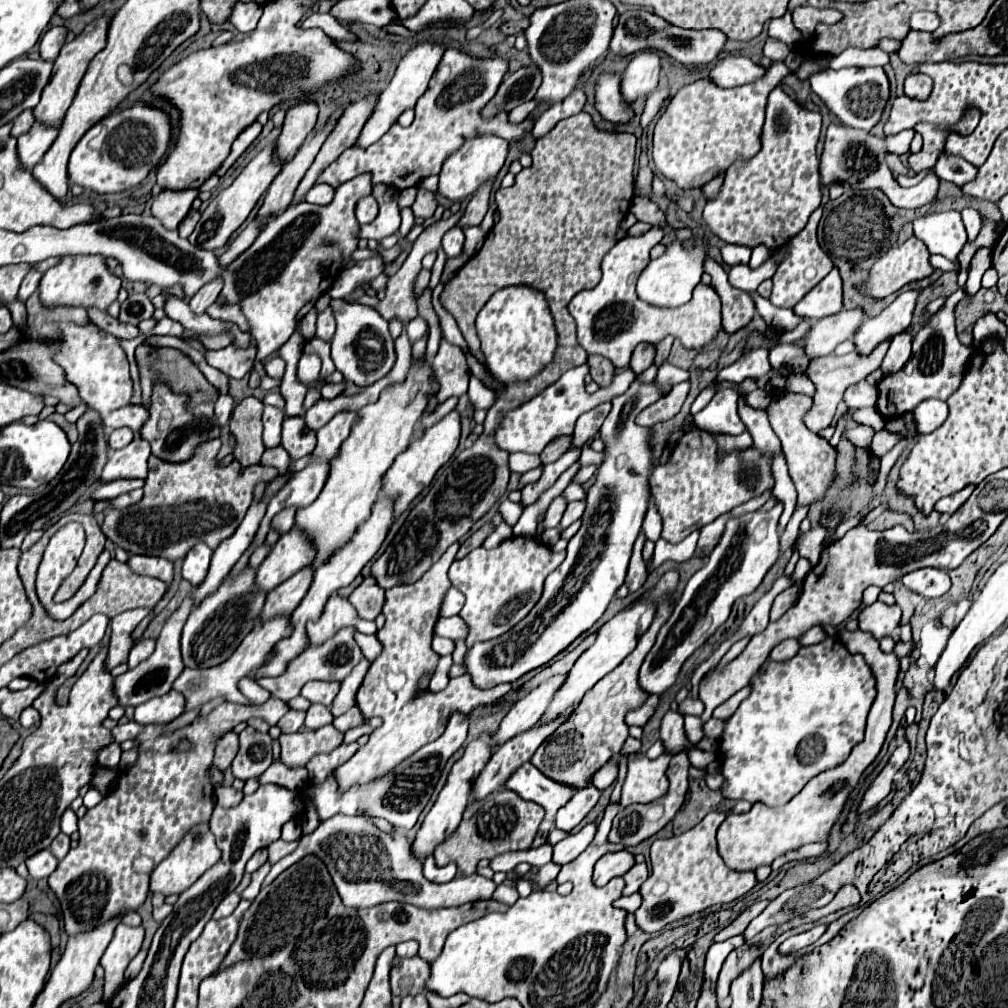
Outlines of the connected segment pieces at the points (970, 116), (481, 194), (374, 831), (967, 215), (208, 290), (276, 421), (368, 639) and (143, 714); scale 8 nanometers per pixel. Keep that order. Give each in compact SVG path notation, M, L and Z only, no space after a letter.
M971 108L971 110L967 110L961 119L961 124L957 124L957 130L959 130L961 134L969 134L978 123L979 112L977 112L976 108Z
M493 180L485 182L485 184L473 194L473 198L469 200L469 204L467 204L463 216L461 216L459 222L457 222L459 228L479 226L479 224L481 224L483 216L485 216L487 210L489 210L489 190L491 190L491 184L493 184Z
M310 804L302 819L301 836L303 838L295 848L295 852L291 852L289 856L281 858L277 864L271 866L271 872L263 880L263 886L271 884L283 870L287 870L291 864L299 862L303 856L313 852L319 858L323 858L333 876L335 888L343 904L351 908L369 908L373 904L391 902L391 898L403 898L405 902L414 905L425 904L425 909L457 907L475 900L487 900L497 888L493 880L479 874L467 878L455 878L447 884L429 882L423 876L421 860L417 860L411 854L411 842L401 832L389 836L379 828L375 828L369 820L359 816L337 814L335 818L329 818L320 824L317 812Z
M966 208L961 212L961 217L967 232L968 240L974 241L982 227L982 218L974 209Z
M221 278L213 280L211 284L205 284L203 290L199 290L199 292L189 300L191 310L193 310L195 314L205 314L205 312L207 312L207 306L211 306L211 304L217 300L221 288L223 288Z
M265 404L263 408L263 442L267 448L281 444L281 424L283 424L283 410Z
M357 632L355 634L355 640L361 646L361 650L363 650L363 654L365 654L365 658L369 662L373 662L381 654L381 642L379 642L377 634L359 634Z
M169 690L163 696L157 696L141 706L135 708L135 720L139 724L163 724L163 722L171 722L175 720L185 706L185 698L183 694L179 694L177 690Z

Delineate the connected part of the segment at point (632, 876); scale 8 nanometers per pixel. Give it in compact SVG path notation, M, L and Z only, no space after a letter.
M641 862L641 864L635 864L623 878L625 878L625 882L627 882L627 886L625 886L625 890L623 890L623 894L633 894L633 892L637 892L639 888L641 888L641 884L647 880L647 876L649 876L649 870L647 870L647 864L645 862Z

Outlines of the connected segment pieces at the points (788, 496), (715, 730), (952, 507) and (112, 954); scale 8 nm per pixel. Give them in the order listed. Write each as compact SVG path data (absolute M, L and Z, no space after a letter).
M782 453L773 459L772 471L775 479L772 494L779 499L784 506L778 523L778 529L782 533L795 510L797 493L788 474L786 459Z
M711 718L709 722L703 724L703 732L709 738L719 738L723 734L723 726L727 724L727 720L719 720L719 718Z
M971 484L971 486L965 486L963 490L947 496L947 498L941 498L941 500L935 504L935 510L939 510L941 514L945 514L945 512L955 512L955 510L971 496L973 490L975 490L975 486Z
M123 922L117 924L115 936L101 958L101 966L105 968L105 992L103 992L105 1002L109 1002L115 996L115 992L119 992L119 988L123 986L125 982L123 972L131 962L131 958L135 958L135 954L139 952L143 936L145 936L143 926L131 928L125 926Z

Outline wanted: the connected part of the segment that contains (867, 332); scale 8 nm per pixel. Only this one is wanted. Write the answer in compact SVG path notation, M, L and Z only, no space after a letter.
M919 290L901 292L893 304L889 304L879 316L867 318L855 334L855 346L859 352L869 354L881 340L903 332L913 318L913 310L919 300Z

